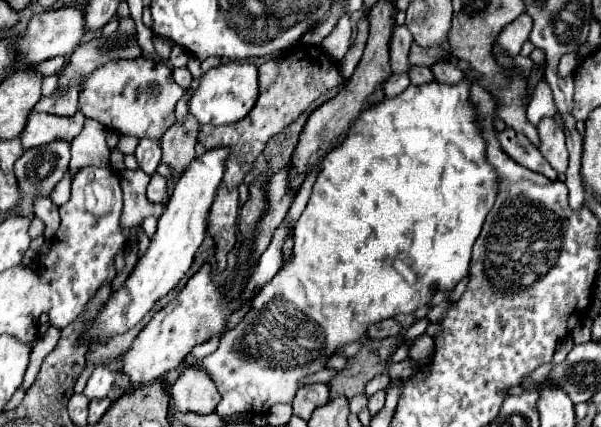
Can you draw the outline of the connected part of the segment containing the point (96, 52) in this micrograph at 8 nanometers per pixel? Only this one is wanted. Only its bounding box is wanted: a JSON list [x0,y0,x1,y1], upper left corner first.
[35,18,141,116]

